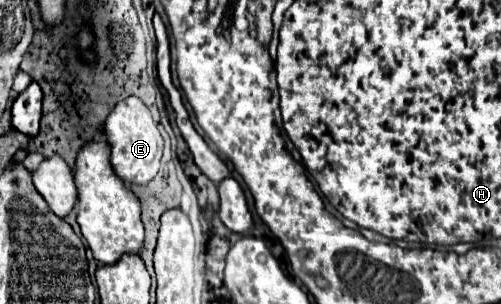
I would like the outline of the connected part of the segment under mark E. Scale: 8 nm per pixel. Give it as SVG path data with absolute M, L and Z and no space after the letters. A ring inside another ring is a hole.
M135 96L121 100L105 120L105 140L111 144L111 166L127 184L147 184L155 178L163 154L163 138L151 118L149 108Z

